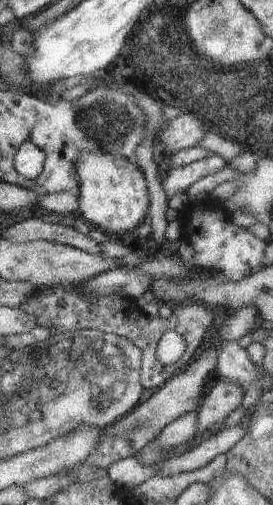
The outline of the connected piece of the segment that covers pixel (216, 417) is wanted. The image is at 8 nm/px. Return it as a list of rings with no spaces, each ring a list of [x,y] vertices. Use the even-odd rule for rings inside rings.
[[[230,380],[220,381],[204,398],[199,411],[200,432],[220,425],[224,418],[241,406],[245,389]]]

